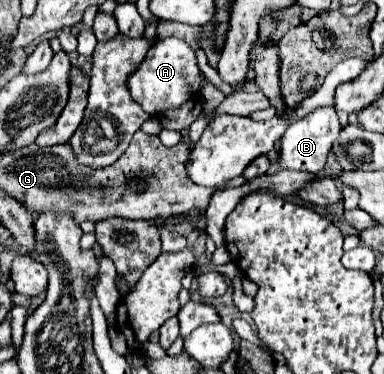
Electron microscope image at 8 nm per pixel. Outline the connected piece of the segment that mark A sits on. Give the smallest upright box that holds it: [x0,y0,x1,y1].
[128,38,202,116]

